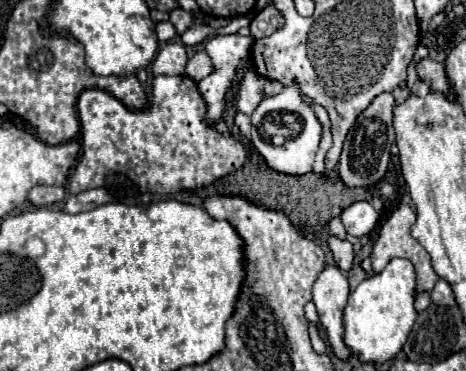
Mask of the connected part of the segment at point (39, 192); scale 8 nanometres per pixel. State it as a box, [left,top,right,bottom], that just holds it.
[28,187,64,207]

